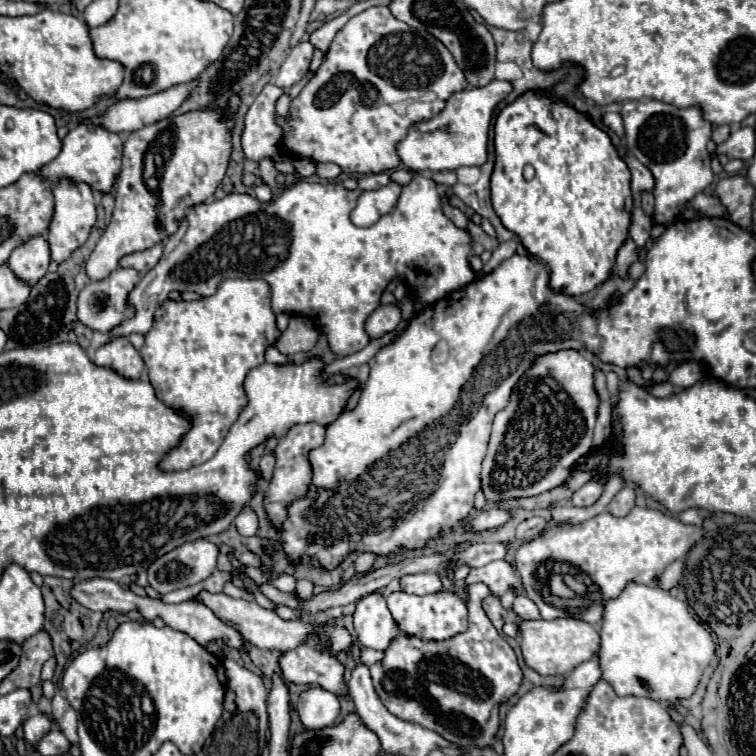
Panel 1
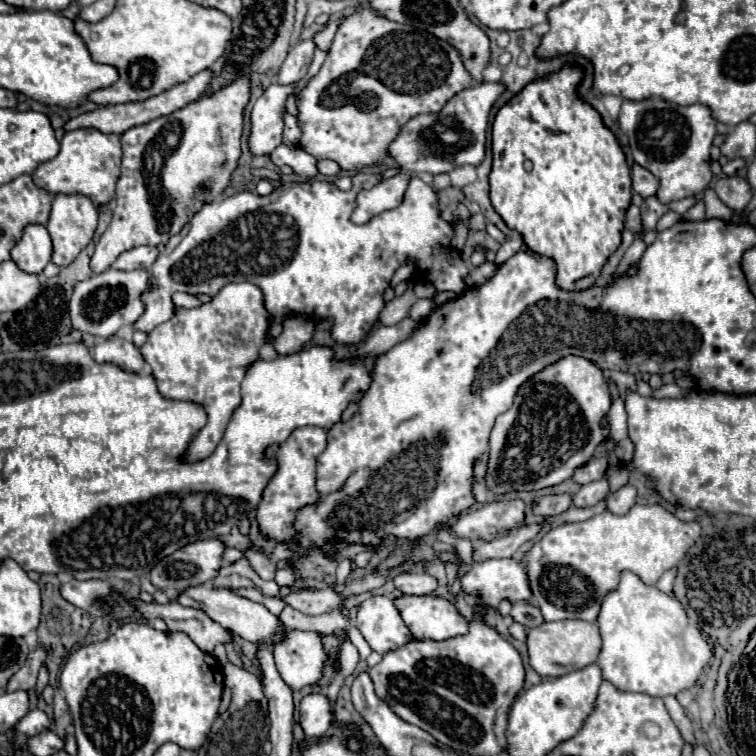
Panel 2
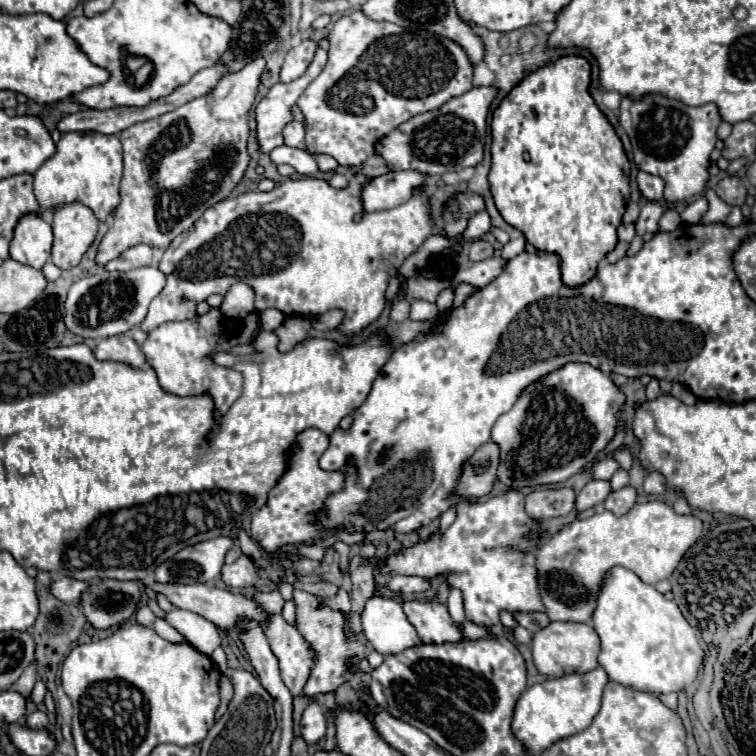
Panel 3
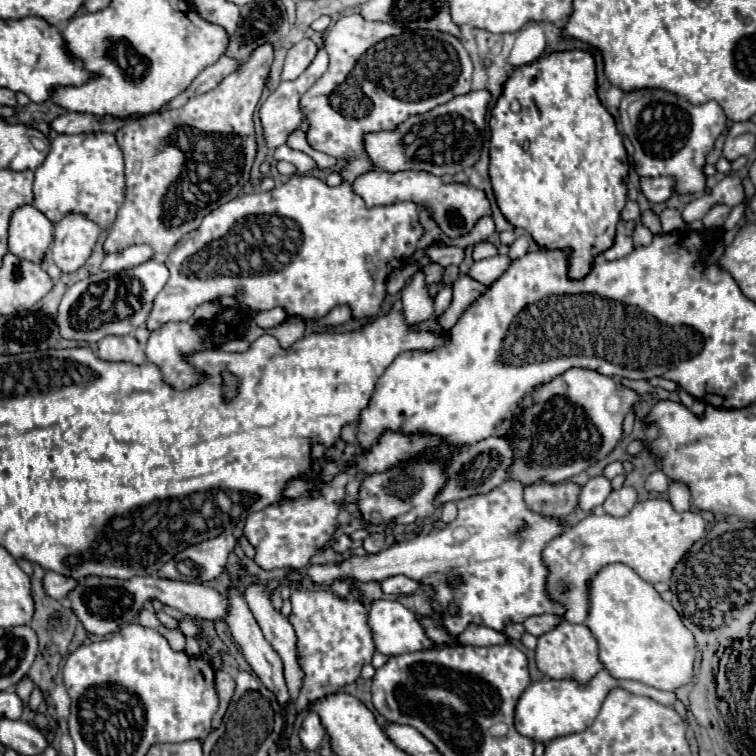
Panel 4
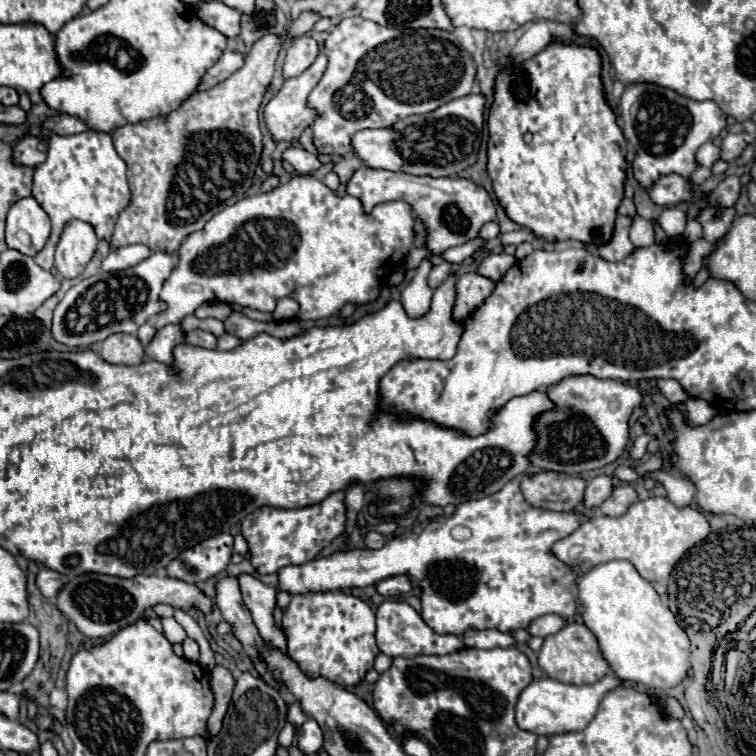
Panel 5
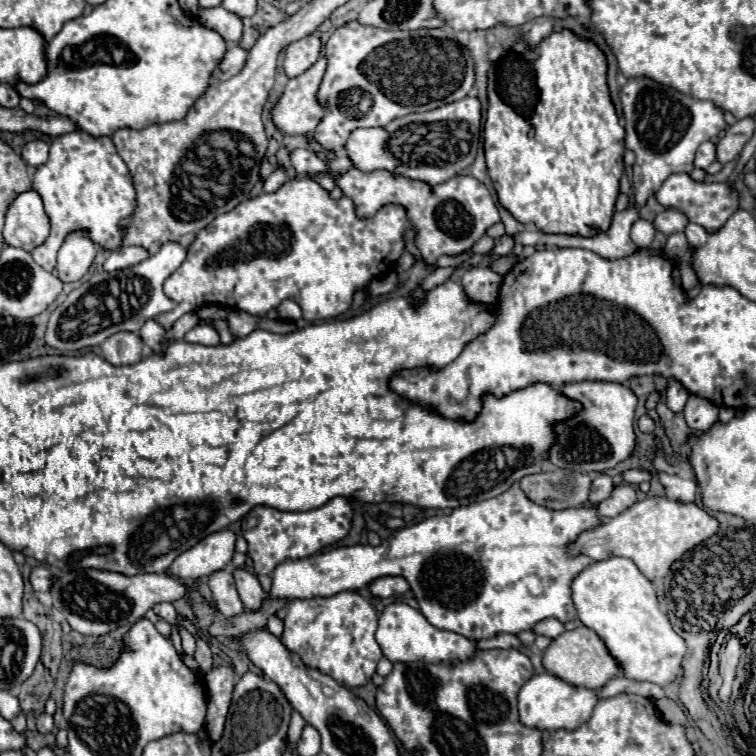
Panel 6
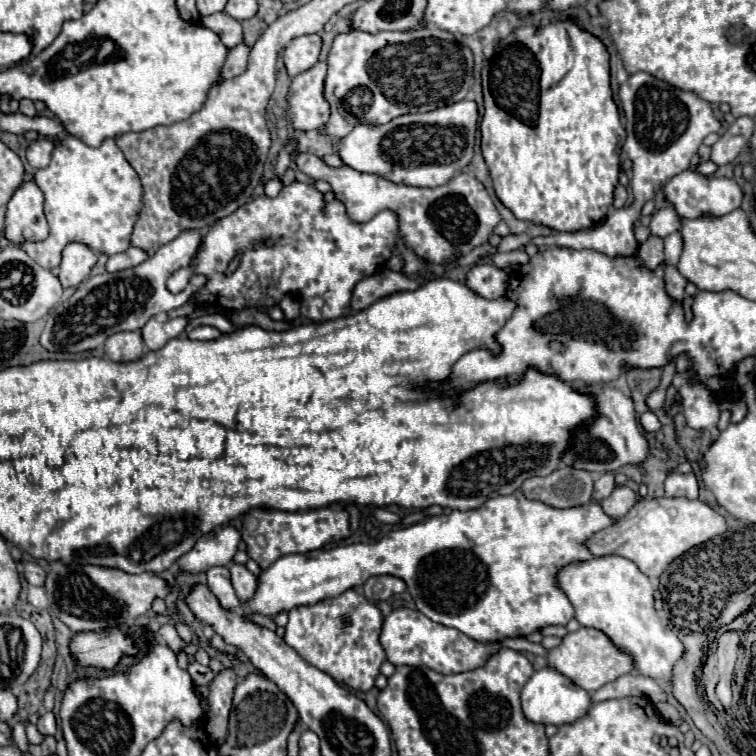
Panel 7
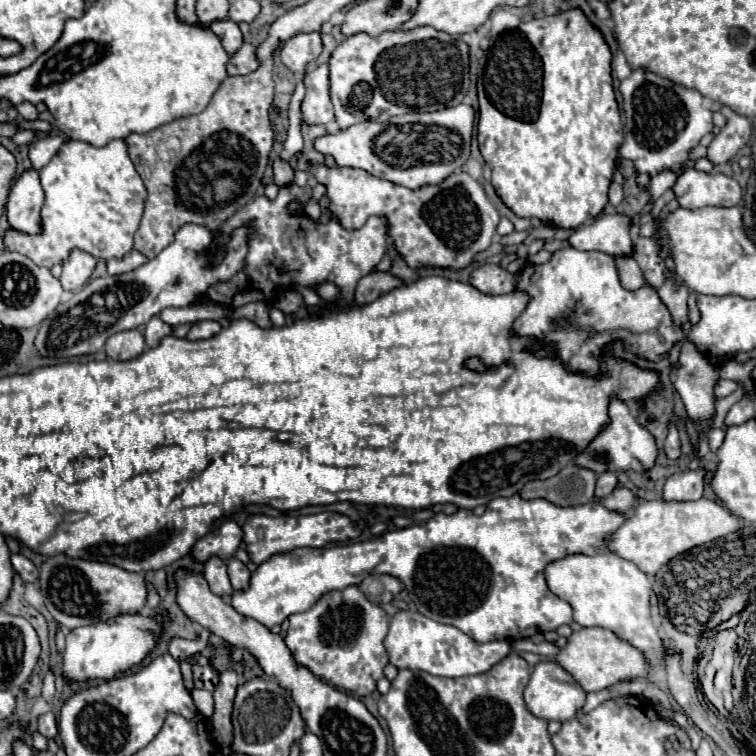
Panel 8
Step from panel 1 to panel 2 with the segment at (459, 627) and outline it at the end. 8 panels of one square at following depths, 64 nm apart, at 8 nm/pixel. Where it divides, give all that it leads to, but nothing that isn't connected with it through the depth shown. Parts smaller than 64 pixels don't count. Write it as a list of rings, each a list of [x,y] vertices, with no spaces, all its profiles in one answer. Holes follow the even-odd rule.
[[[402,596],[402,598],[396,598],[394,604],[416,640],[440,642],[440,640],[450,640],[450,638],[456,638],[456,636],[462,636],[468,632],[468,622],[464,620],[464,616],[460,616],[456,612],[454,604],[450,600],[432,598],[432,596]]]

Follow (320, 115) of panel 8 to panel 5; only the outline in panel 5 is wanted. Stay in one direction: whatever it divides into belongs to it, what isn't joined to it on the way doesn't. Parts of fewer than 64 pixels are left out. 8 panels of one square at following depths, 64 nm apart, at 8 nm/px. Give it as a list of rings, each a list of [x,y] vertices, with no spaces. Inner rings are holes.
[[[320,52],[318,58],[316,58],[316,62],[314,62],[306,72],[302,72],[302,74],[296,76],[296,78],[286,80],[284,86],[282,86],[282,90],[266,104],[266,108],[264,108],[264,118],[266,118],[266,124],[268,124],[268,128],[270,128],[270,132],[272,132],[272,136],[274,136],[276,142],[300,138],[300,134],[314,124],[314,120],[316,120],[316,110],[308,106],[308,94],[310,94],[310,92],[314,90],[314,86],[320,82],[322,74],[326,72],[326,64],[328,64],[328,60],[326,60],[326,56]]]

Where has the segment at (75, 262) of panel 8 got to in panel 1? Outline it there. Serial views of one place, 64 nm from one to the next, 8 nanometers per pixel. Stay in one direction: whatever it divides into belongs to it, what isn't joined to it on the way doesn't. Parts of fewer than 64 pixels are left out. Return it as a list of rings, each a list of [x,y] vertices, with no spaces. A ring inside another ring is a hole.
[[[60,180],[60,184],[54,186],[54,216],[46,232],[52,260],[62,264],[66,258],[70,258],[72,252],[76,252],[88,240],[94,224],[96,224],[96,202],[88,184],[72,184],[68,180]]]

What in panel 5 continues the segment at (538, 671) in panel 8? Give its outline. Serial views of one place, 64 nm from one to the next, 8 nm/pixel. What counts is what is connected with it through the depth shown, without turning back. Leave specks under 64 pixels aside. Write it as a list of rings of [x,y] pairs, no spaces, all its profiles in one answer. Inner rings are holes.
[[[614,674],[600,680],[600,684],[592,684],[592,686],[564,684],[564,682],[558,682],[548,676],[532,680],[520,692],[520,698],[516,704],[516,722],[522,730],[534,732],[534,734],[544,734],[544,736],[584,730],[588,726],[588,722],[592,720],[592,716],[596,714],[596,708],[598,708],[600,700],[604,698],[604,694],[610,692],[612,688],[616,688],[618,684],[620,684],[620,678],[616,678]]]

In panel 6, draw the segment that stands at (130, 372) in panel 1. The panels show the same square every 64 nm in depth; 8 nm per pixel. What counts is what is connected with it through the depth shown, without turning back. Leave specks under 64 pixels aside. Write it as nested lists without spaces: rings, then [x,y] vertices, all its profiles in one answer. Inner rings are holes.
[[[118,332],[102,344],[102,354],[110,364],[136,364],[142,358],[142,338],[134,332]]]

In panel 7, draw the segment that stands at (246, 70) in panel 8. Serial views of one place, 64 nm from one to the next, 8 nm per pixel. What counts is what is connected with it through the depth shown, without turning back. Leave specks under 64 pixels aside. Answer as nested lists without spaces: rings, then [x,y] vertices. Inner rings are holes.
[[[240,44],[240,46],[232,48],[228,52],[226,62],[224,62],[222,78],[234,78],[234,76],[244,74],[246,68],[248,68],[248,54],[250,54],[250,48],[246,44]]]

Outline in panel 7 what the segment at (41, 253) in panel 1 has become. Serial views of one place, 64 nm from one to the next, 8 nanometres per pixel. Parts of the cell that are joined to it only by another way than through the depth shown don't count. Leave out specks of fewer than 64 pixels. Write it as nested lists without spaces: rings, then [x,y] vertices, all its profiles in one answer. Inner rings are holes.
[[[24,180],[8,202],[6,238],[12,244],[24,240],[44,240],[48,236],[48,222],[42,212],[44,194],[34,180]]]

